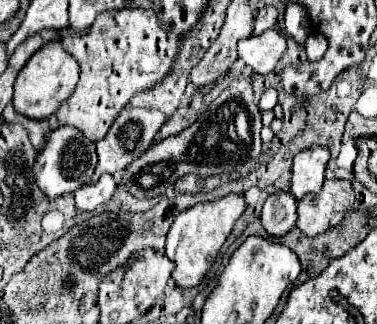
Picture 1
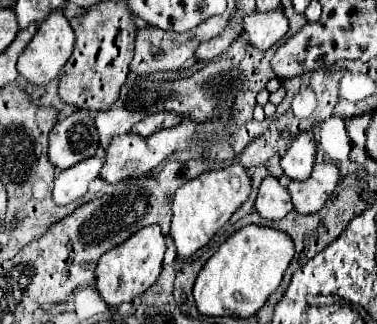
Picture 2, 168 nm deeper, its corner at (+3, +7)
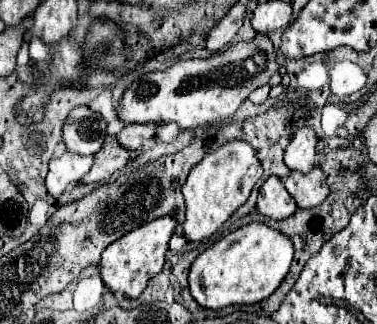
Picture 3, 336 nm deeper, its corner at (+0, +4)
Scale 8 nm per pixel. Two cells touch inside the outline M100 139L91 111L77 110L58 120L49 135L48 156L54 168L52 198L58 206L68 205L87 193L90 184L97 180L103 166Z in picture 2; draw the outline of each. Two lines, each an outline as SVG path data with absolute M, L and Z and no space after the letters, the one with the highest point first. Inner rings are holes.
M77 110L58 120L50 131L48 156L58 170L68 169L100 151L99 134L91 111Z
M96 154L68 169L57 169L52 190L54 203L65 206L84 196L90 184L99 177L103 161L101 154Z

